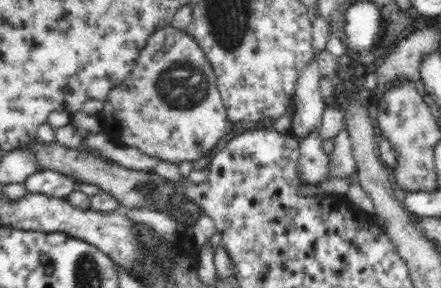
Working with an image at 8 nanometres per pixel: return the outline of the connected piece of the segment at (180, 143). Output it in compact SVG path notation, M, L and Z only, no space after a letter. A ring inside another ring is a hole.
M172 24L159 27L146 44L126 80L110 90L100 109L105 112L107 122L111 128L115 128L119 140L126 146L134 146L149 156L176 165L197 160L207 154L231 129L217 87L215 71L198 43L187 31L177 29Z

